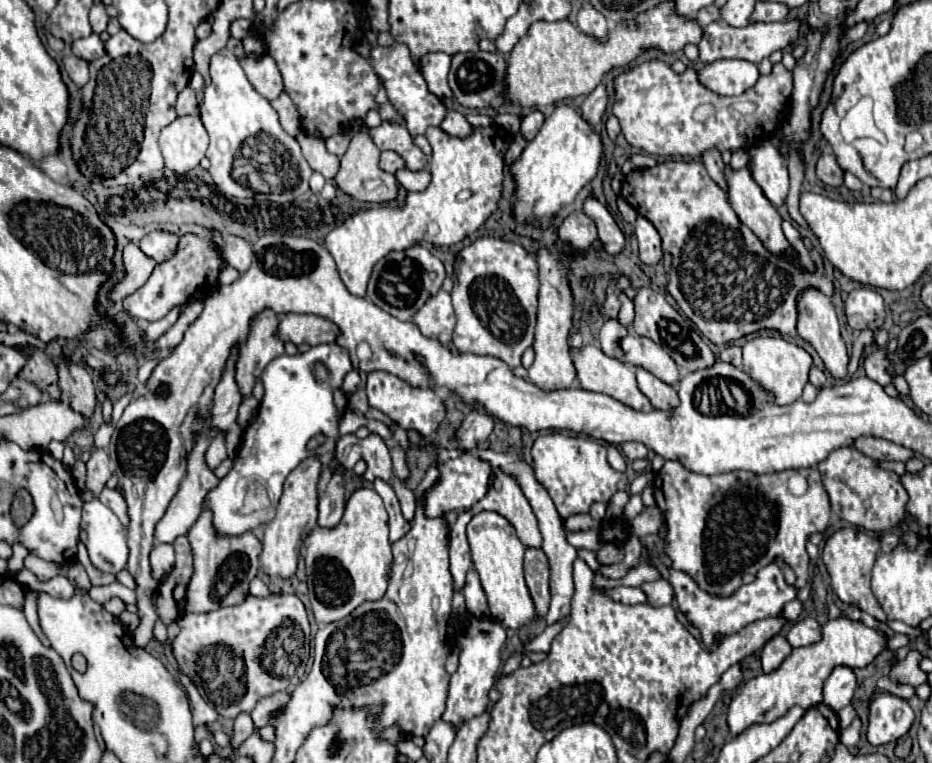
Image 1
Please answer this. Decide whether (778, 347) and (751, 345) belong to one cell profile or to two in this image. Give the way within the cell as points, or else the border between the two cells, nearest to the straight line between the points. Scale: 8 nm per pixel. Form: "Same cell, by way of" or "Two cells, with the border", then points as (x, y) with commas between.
Same cell, by way of (764, 347)

